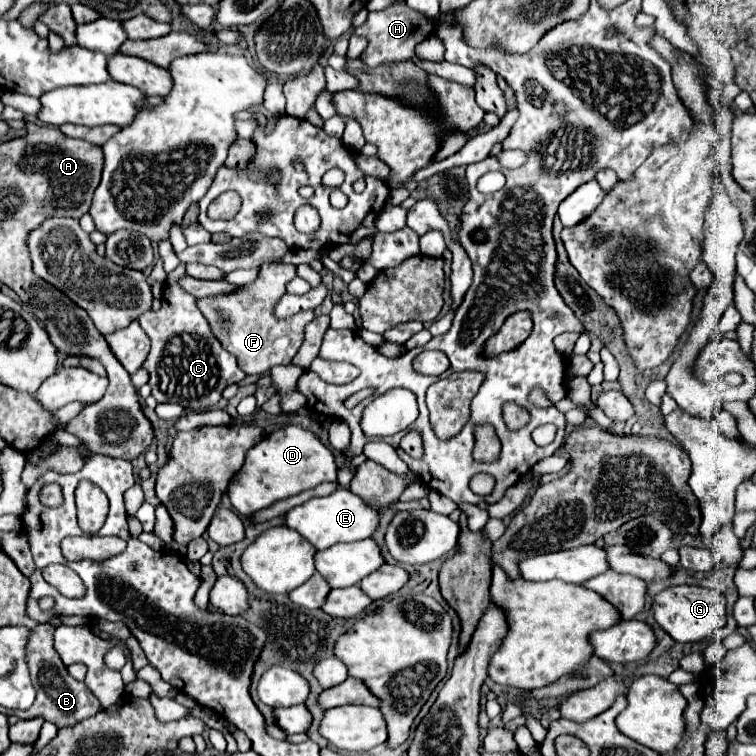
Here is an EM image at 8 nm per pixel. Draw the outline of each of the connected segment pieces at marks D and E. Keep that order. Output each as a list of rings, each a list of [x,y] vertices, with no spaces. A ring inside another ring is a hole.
[[[286,425],[264,437],[260,445],[246,453],[246,461],[236,475],[236,483],[230,481],[226,495],[240,517],[252,519],[256,511],[266,509],[280,499],[288,499],[320,483],[336,483],[336,473],[338,465],[334,451],[324,445],[316,433],[298,425]]]
[[[338,487],[338,491],[328,497],[314,497],[306,501],[304,505],[294,507],[286,515],[286,525],[290,529],[296,529],[304,539],[308,539],[320,551],[336,543],[350,543],[350,541],[366,539],[374,535],[374,531],[378,529],[378,523],[380,523],[378,509],[370,507],[358,495],[352,495],[352,491],[344,487]]]

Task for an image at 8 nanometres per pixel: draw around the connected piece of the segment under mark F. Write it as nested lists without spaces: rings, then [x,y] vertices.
[[[266,263],[266,267],[260,267],[260,277],[252,285],[244,285],[240,287],[240,291],[230,295],[206,297],[198,303],[214,335],[220,339],[226,351],[238,357],[240,369],[248,375],[262,375],[270,371],[274,365],[288,365],[304,341],[304,327],[314,319],[312,311],[304,311],[282,321],[276,319],[272,313],[276,301],[286,293],[286,283],[294,275],[294,265]]]

